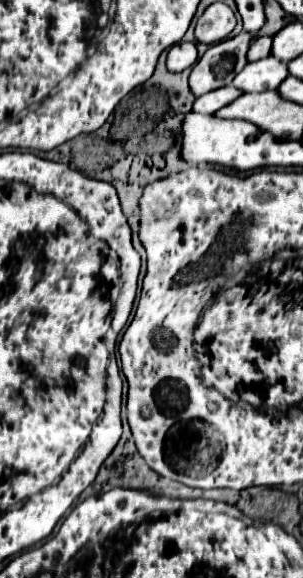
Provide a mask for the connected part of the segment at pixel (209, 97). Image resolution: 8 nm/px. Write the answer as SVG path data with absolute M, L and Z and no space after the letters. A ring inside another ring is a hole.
M223 86L223 88L217 88L213 92L207 92L203 96L199 96L195 102L193 102L193 112L199 112L199 114L215 114L219 108L227 106L231 100L235 100L237 96L241 96L241 92L233 86Z

